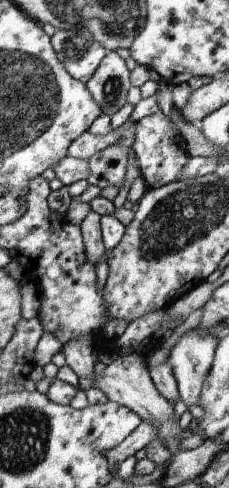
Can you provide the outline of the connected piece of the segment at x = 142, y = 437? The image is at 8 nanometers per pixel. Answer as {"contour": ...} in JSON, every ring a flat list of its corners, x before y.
{"contour":[[143,420,116,448,111,448,110,452,106,454,108,464,118,470,118,466,124,462,126,458,130,458,130,456,134,456,138,450,146,448,146,446,157,437,158,428,156,428,152,422]]}

